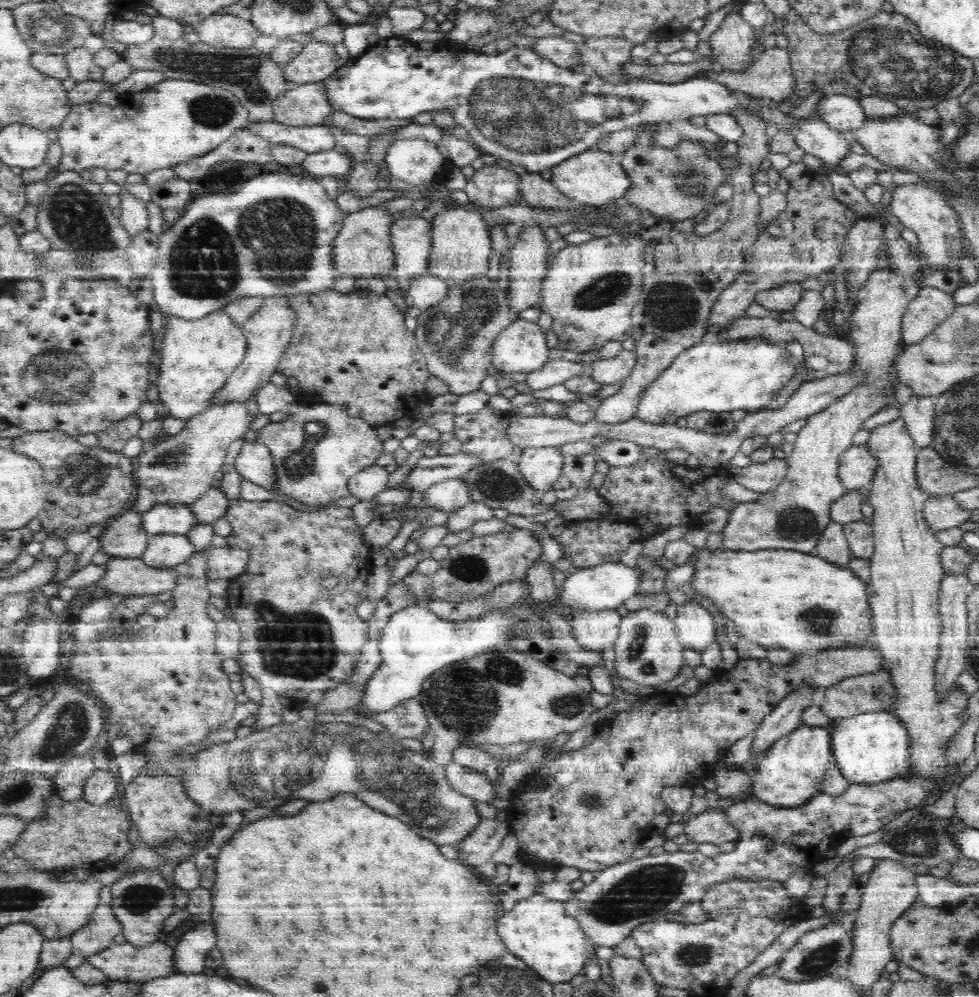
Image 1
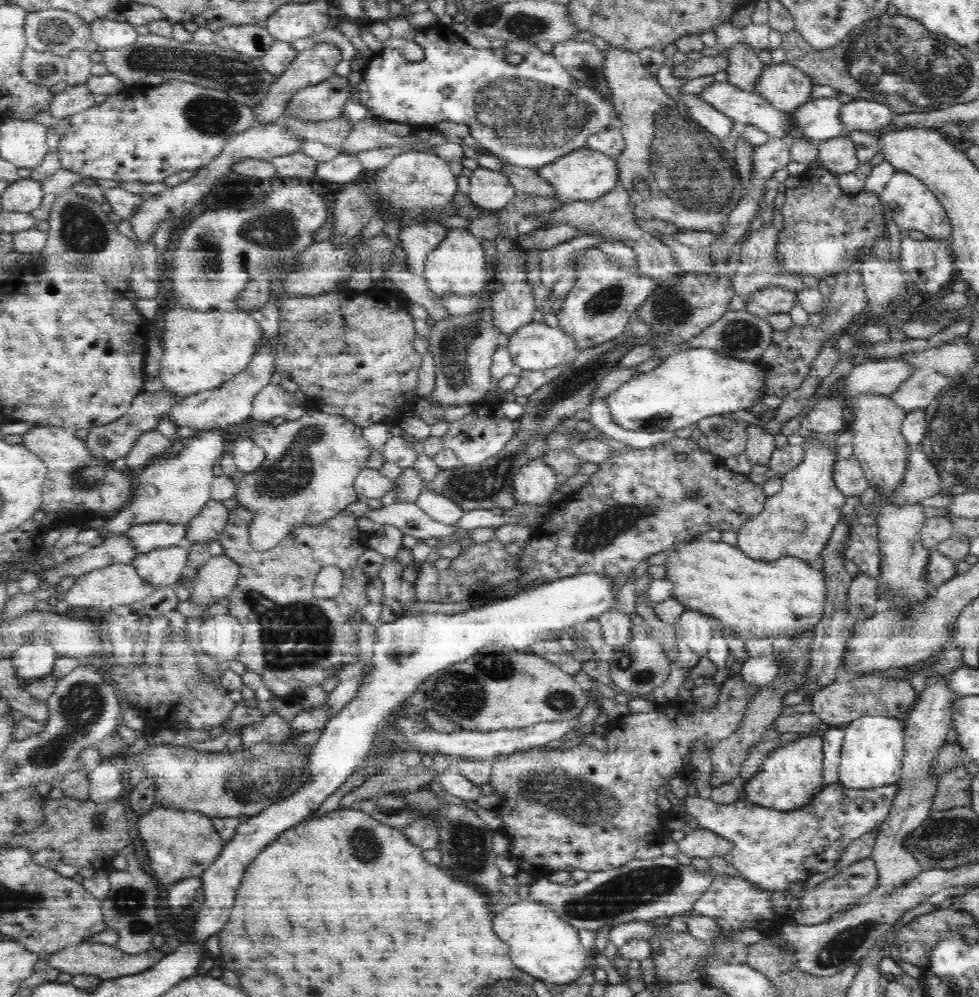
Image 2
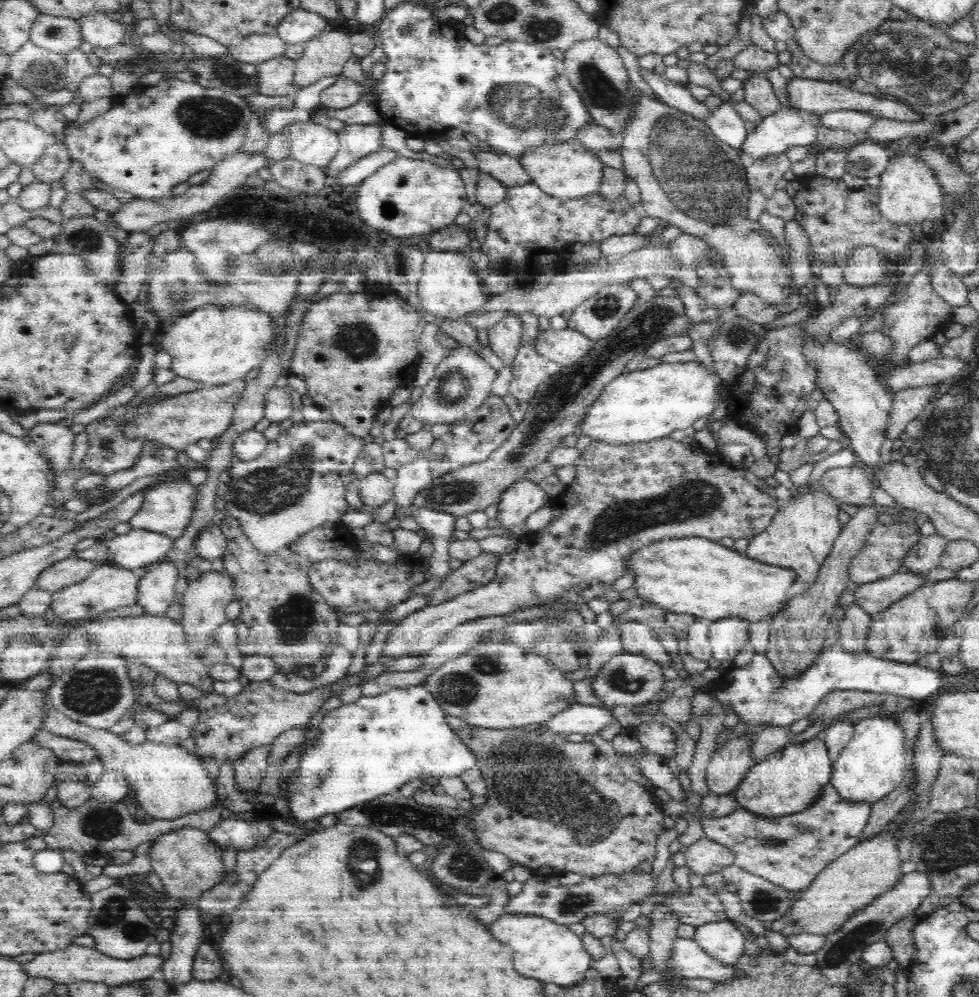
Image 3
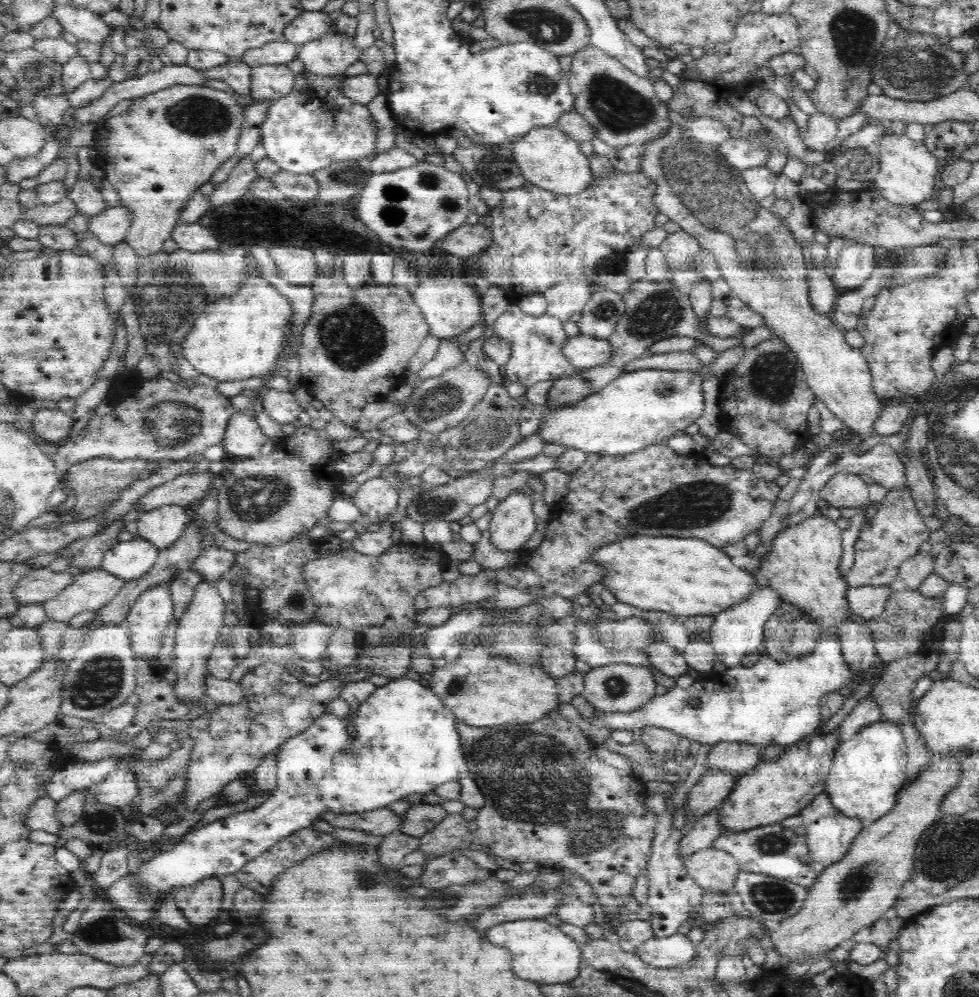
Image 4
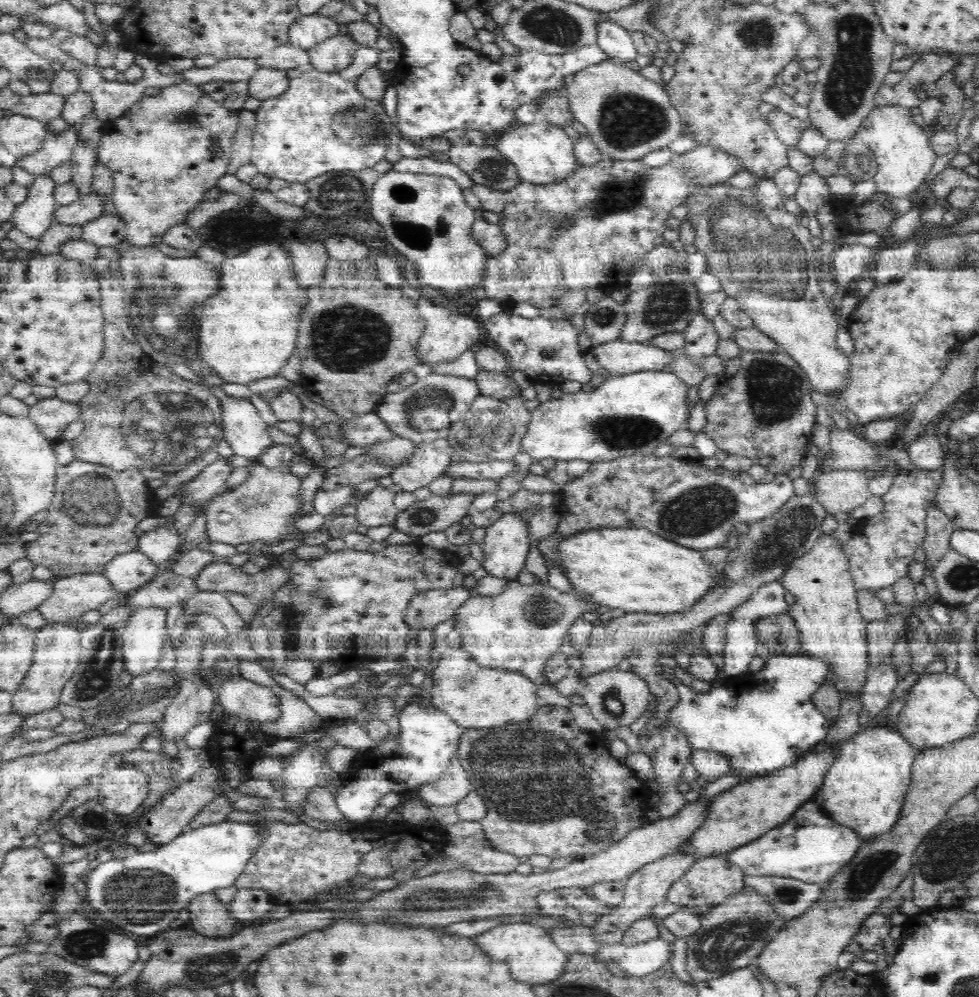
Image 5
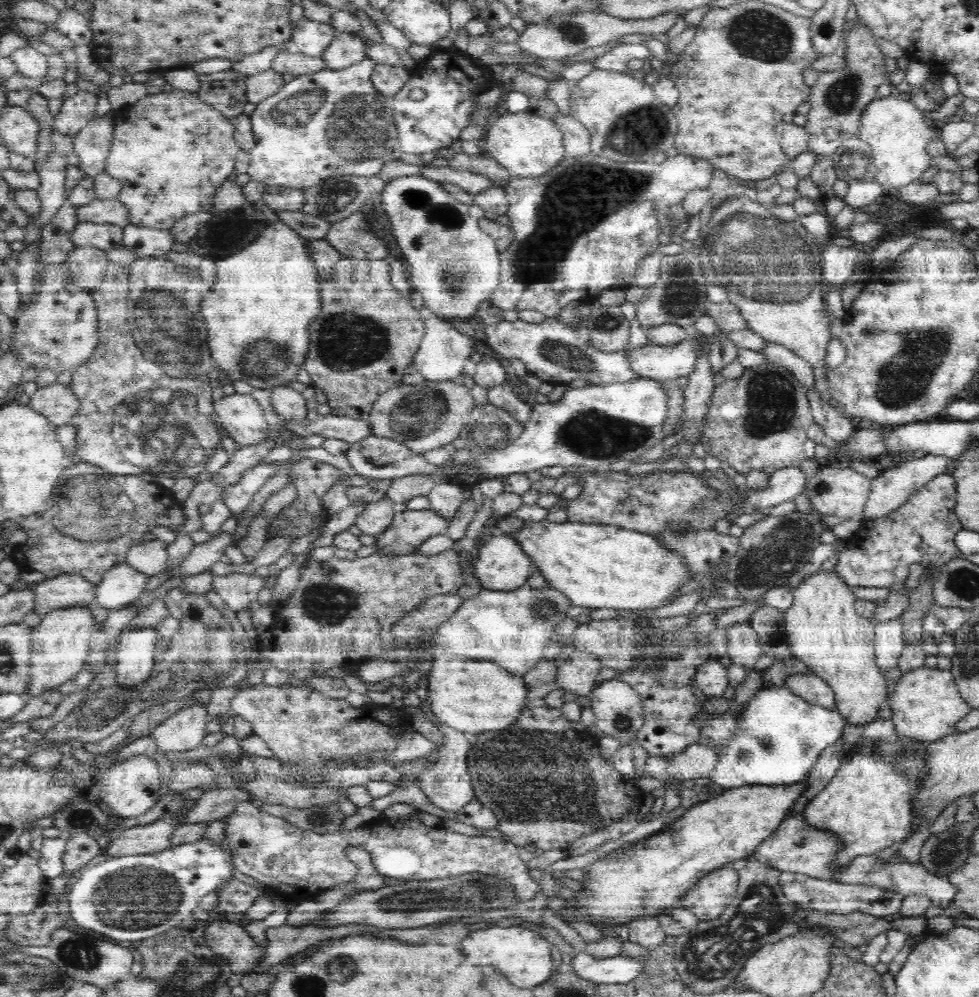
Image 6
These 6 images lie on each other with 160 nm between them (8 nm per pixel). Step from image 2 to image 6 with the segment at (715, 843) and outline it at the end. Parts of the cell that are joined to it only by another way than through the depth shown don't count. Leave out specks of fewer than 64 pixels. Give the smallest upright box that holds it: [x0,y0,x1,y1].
[681,867,739,920]

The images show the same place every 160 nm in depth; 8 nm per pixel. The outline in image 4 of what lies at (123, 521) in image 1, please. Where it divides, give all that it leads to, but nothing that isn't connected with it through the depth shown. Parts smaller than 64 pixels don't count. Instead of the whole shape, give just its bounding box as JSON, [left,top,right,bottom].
[12,567,75,605]

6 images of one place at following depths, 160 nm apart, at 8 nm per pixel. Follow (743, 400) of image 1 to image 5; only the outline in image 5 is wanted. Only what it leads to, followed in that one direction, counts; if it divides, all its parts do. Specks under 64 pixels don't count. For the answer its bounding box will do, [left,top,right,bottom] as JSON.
[519,371,689,463]

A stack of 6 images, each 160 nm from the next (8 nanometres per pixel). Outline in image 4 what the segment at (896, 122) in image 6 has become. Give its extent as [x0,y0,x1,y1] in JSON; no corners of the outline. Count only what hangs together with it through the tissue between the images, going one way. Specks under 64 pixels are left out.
[875,136,940,206]

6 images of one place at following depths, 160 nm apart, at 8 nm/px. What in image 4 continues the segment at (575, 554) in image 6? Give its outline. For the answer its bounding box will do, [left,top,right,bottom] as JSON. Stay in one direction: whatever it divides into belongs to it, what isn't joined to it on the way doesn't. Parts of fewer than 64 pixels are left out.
[589,536,760,619]

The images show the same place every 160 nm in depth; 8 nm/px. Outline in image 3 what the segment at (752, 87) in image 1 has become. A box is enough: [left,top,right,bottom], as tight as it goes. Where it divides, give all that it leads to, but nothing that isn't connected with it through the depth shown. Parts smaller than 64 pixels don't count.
[786,77,926,121]

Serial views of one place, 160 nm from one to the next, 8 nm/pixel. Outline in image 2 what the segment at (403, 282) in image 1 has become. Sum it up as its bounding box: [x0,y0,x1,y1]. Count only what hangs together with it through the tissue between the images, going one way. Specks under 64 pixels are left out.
[399,222,448,274]

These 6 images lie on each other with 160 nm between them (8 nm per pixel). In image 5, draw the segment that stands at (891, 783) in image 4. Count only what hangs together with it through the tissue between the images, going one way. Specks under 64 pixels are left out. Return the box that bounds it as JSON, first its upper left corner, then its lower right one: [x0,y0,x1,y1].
[813,727,915,842]

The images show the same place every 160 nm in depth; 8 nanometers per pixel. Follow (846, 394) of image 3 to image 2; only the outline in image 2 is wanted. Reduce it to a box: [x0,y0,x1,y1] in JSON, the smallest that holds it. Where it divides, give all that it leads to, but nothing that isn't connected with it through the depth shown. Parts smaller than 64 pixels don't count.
[852,393,912,492]

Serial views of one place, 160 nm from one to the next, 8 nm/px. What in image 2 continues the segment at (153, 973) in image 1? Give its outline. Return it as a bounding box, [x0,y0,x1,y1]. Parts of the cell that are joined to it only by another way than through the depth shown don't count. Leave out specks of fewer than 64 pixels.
[46,943,165,980]

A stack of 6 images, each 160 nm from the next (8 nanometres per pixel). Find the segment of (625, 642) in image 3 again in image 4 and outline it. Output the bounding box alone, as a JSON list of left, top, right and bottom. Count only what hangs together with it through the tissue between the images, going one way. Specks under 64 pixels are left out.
[642,641,689,678]

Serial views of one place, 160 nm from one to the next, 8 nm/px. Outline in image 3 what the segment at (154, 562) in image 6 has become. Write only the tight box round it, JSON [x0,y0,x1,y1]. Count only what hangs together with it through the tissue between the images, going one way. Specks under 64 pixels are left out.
[130,476,199,539]

